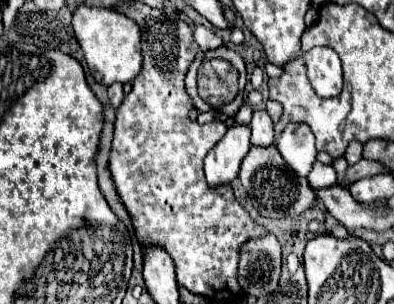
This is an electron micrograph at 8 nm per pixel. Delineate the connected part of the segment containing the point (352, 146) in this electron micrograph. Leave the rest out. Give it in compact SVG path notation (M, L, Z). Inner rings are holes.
M351 141L351 143L347 145L343 157L345 157L349 163L357 163L357 161L361 159L361 151L363 151L363 145L361 145L359 141Z

